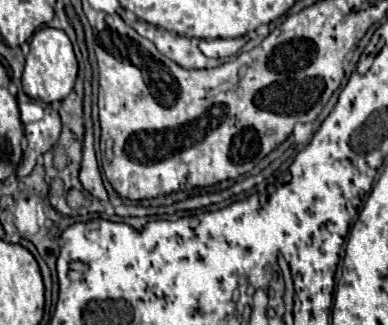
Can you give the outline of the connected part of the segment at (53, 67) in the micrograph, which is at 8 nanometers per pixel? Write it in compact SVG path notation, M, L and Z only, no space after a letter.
M40 28L30 40L30 52L26 56L26 68L24 68L24 76L22 76L24 92L30 98L42 100L46 104L64 100L74 88L76 74L78 74L78 62L76 62L70 38L62 30Z

